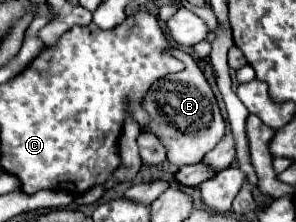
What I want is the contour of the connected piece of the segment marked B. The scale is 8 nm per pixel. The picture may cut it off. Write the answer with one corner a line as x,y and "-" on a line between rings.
175,49
173,55
185,63
185,71
167,75
151,85
143,107
151,115
151,131
167,147
167,161
183,167
199,163
203,155
207,155
207,151
211,151
223,139
225,119
197,61
181,49

